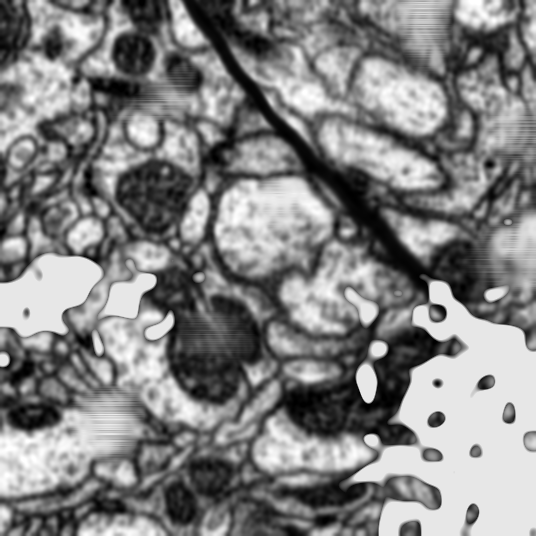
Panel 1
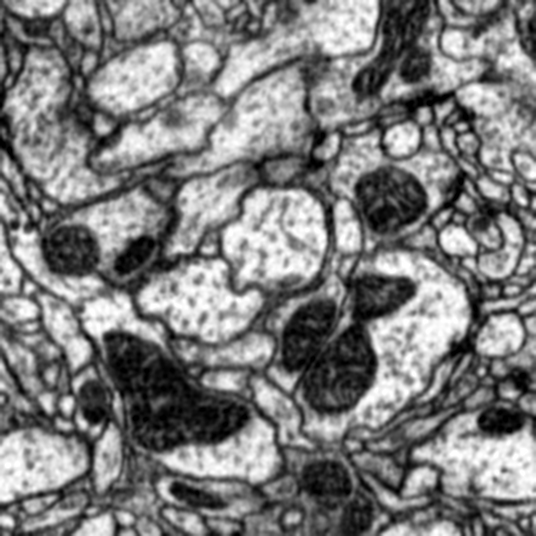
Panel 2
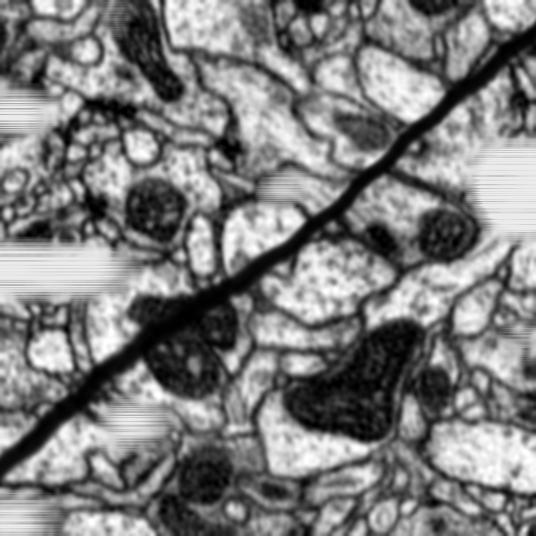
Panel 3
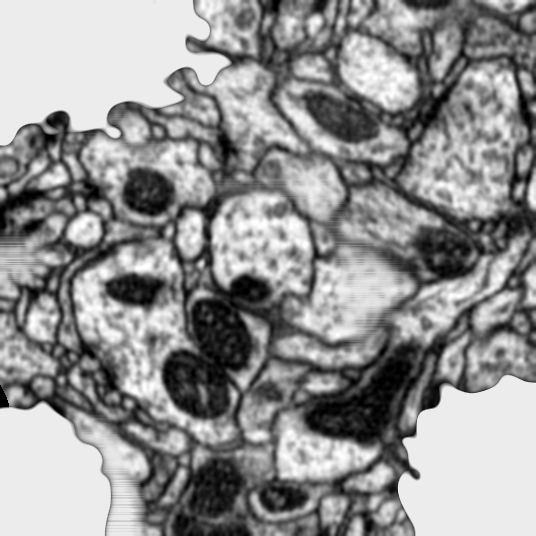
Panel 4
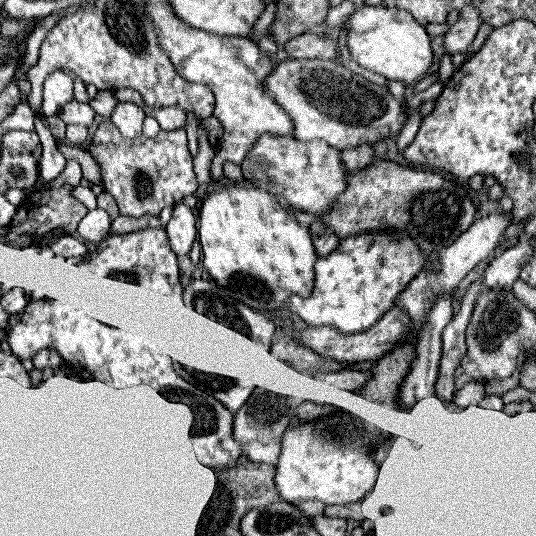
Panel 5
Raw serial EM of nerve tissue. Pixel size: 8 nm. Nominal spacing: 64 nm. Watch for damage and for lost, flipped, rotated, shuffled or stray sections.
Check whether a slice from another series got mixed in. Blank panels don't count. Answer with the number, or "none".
none

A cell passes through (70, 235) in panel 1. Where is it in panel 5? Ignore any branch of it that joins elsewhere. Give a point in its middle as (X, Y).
(95, 226)

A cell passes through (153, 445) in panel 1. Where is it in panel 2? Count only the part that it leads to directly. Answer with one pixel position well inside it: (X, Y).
(384, 468)

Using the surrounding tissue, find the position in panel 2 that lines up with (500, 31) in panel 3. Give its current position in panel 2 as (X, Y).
(49, 15)

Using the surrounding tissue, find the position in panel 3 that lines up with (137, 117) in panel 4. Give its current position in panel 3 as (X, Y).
(142, 129)

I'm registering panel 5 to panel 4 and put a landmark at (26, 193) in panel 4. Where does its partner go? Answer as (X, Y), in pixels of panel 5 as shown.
(42, 195)

